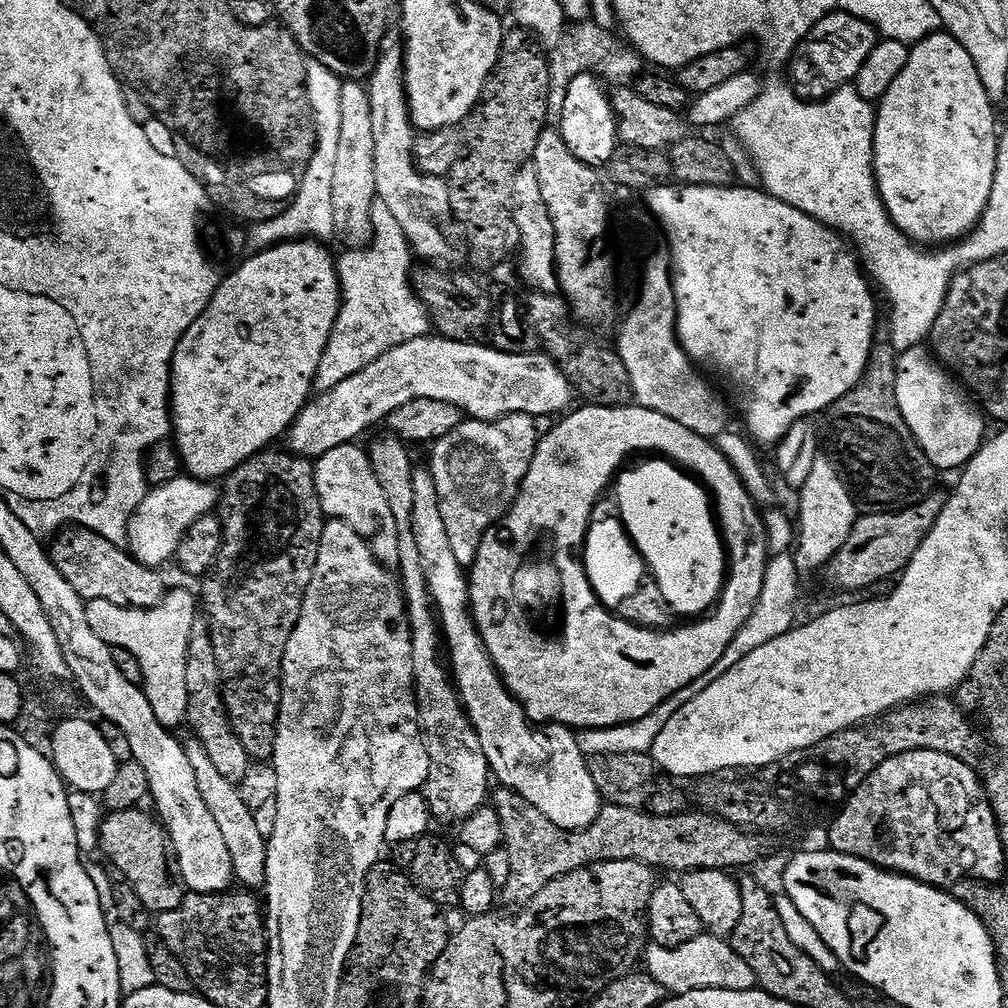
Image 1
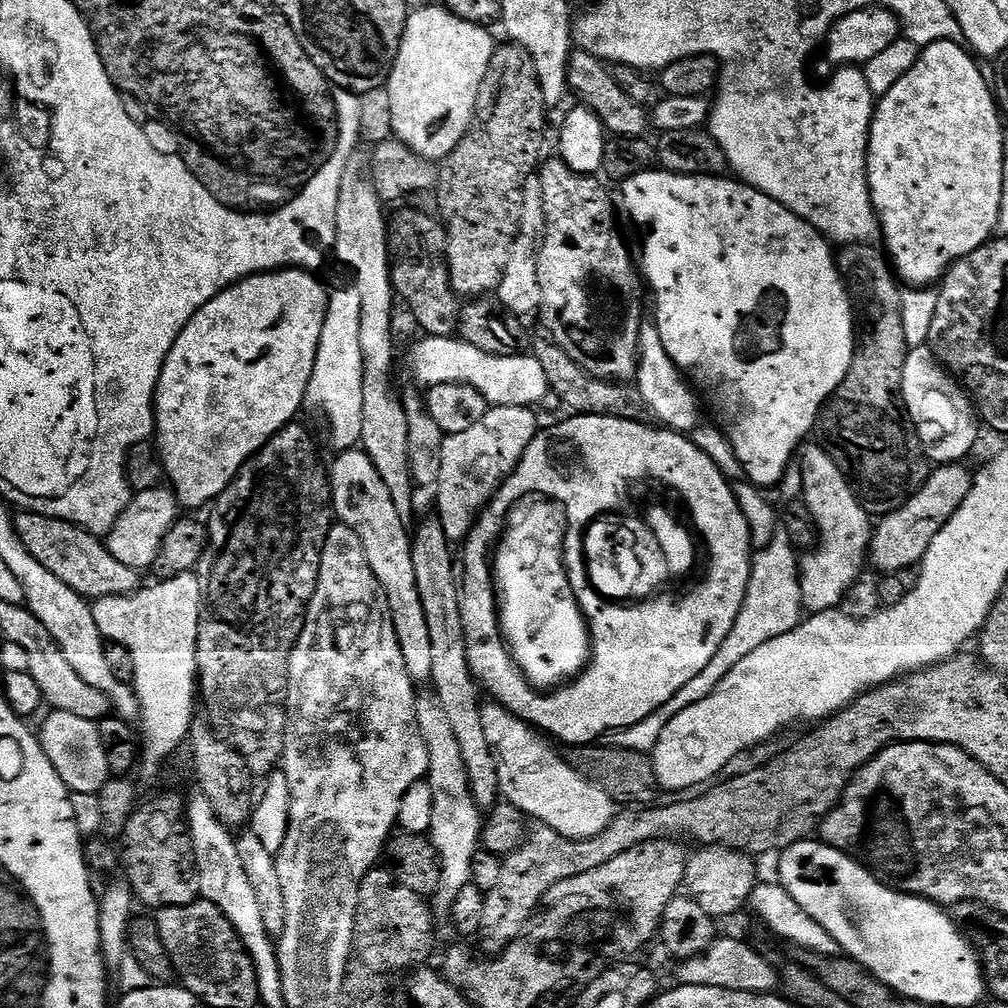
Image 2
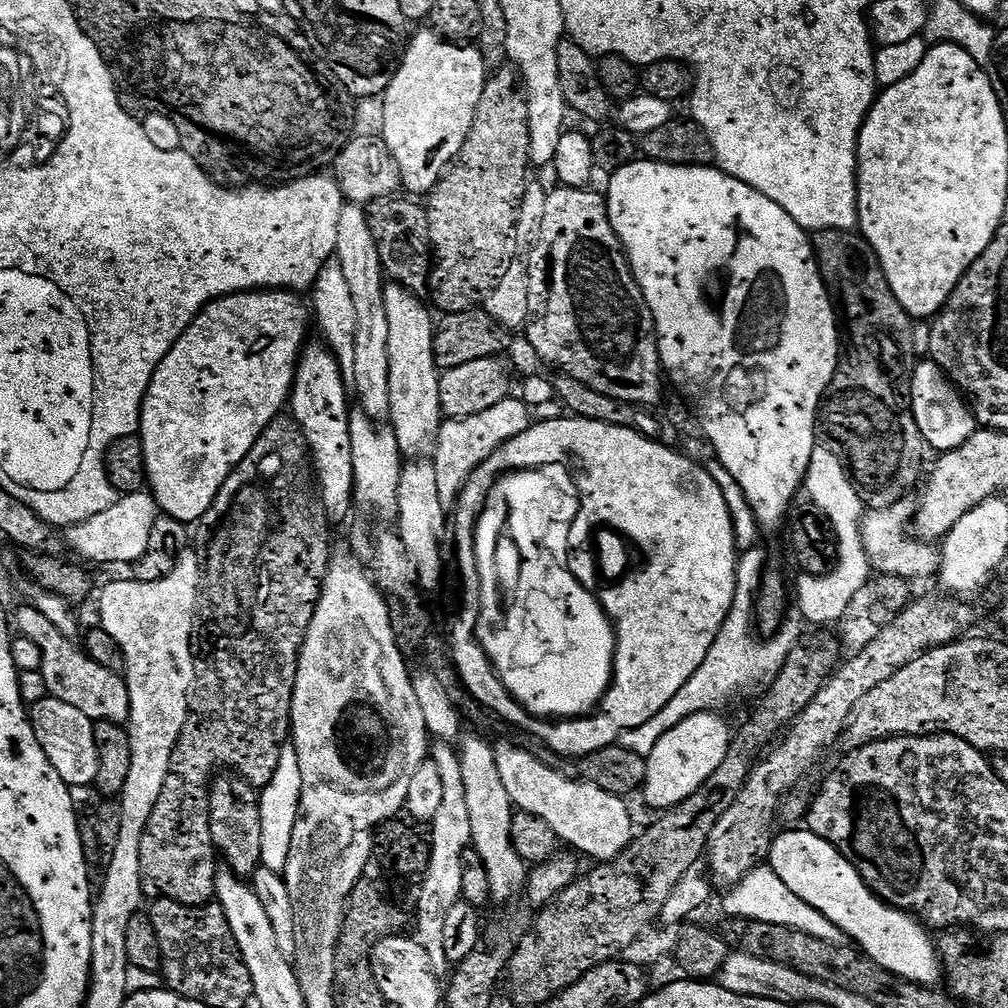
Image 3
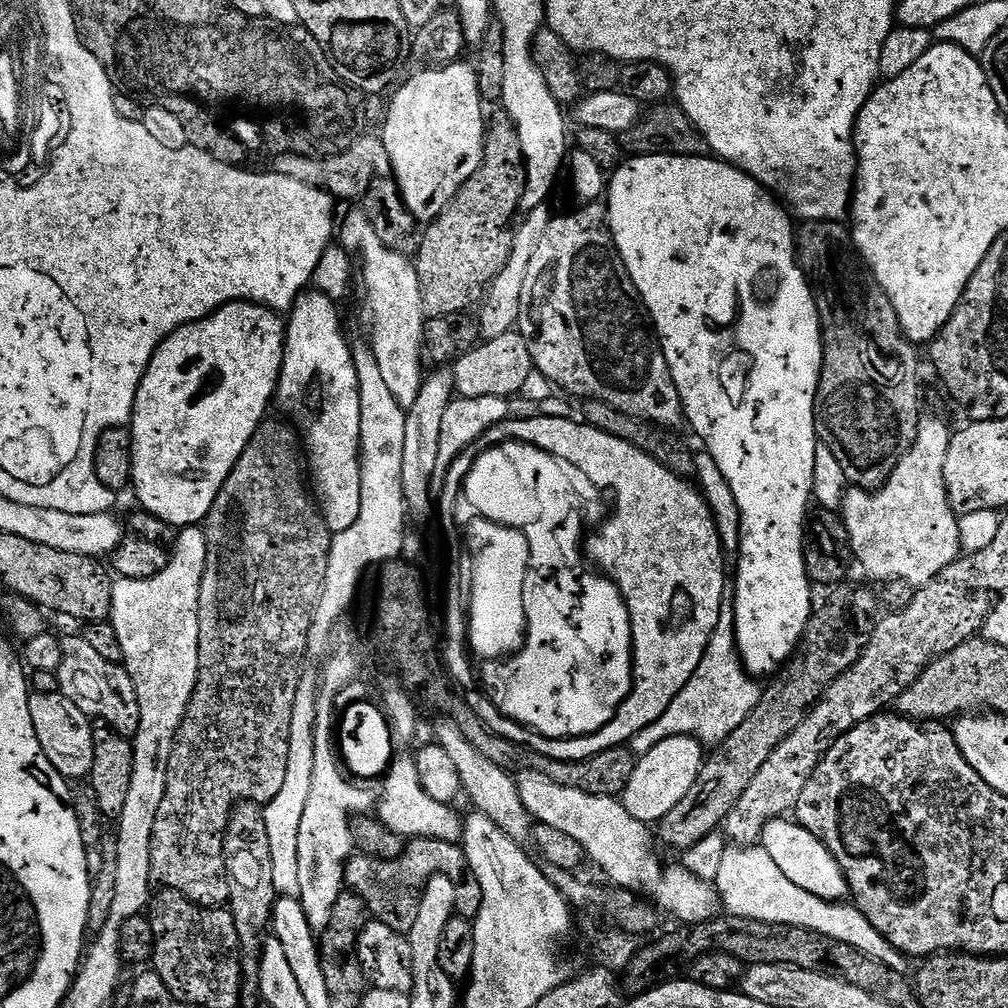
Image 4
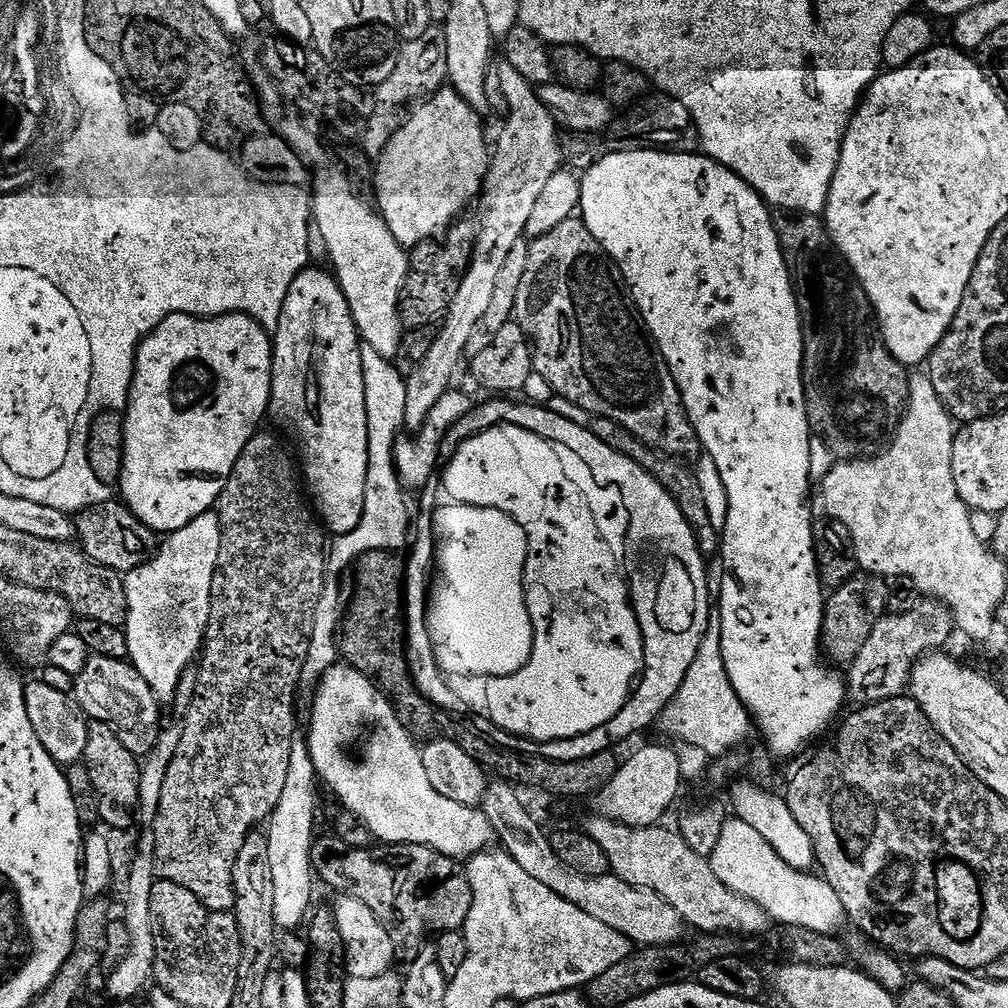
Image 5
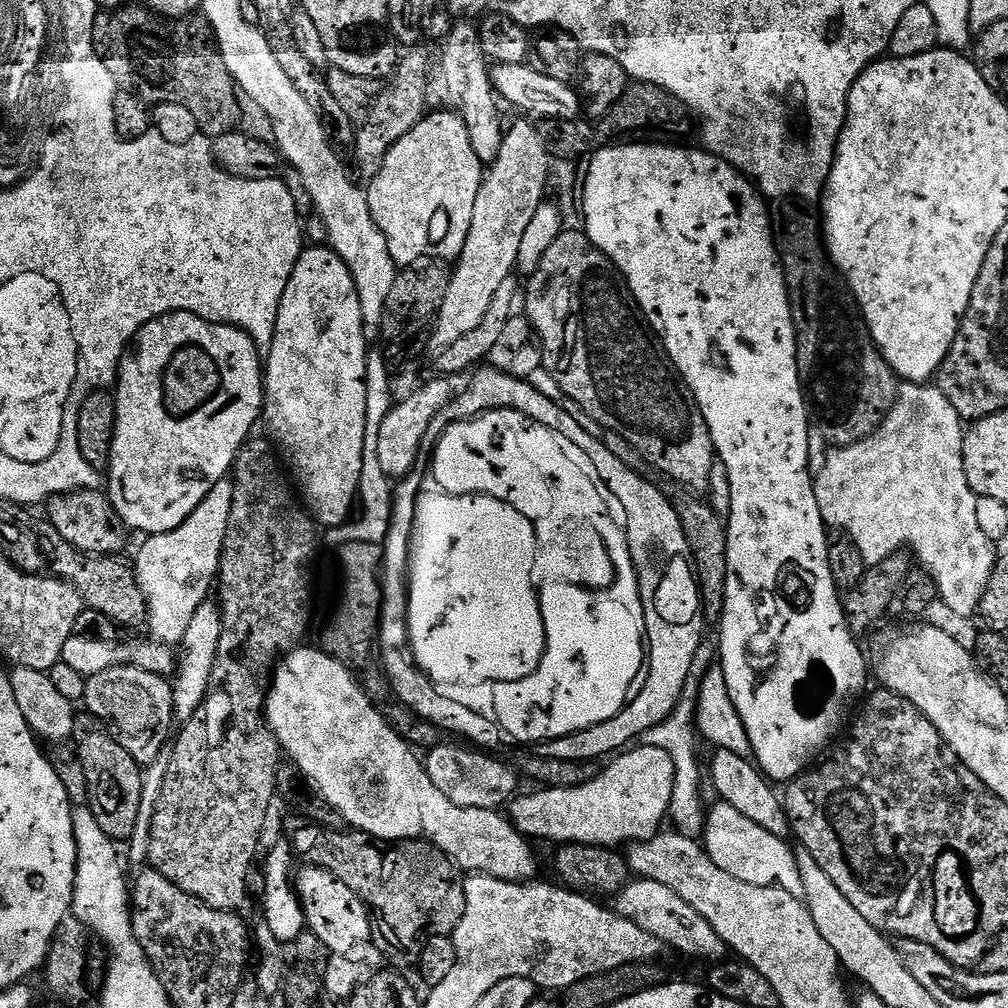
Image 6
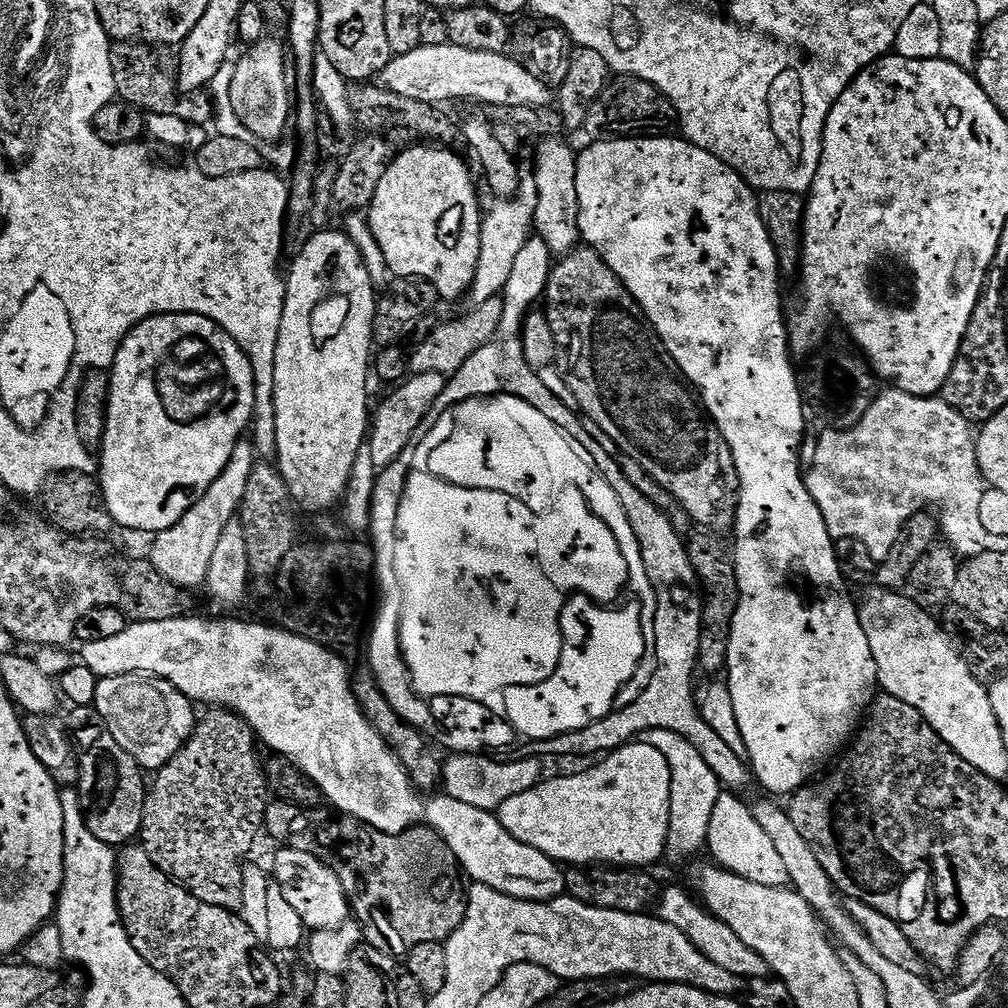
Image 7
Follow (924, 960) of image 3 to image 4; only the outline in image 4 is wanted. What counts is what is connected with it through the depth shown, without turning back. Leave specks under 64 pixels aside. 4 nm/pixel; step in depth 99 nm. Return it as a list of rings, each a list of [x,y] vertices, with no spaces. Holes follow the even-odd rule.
[[[792,818],[771,820],[764,827],[762,846],[767,849],[774,862],[778,862],[778,868],[790,878],[796,886],[802,886],[804,890],[833,902],[840,902],[849,895],[848,884],[844,881],[844,872],[838,866],[838,862],[830,854],[830,850],[810,830],[806,830],[801,824]]]

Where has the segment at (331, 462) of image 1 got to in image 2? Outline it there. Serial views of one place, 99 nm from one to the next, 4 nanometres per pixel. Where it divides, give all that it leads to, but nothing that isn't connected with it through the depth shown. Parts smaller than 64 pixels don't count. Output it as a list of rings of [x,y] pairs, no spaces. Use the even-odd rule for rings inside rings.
[[[355,447],[348,452],[339,453],[335,459],[336,461],[330,464],[332,510],[335,519],[350,530],[354,530],[354,534],[358,534],[362,542],[362,550],[366,550],[366,562],[370,562],[370,570],[374,570],[374,578],[378,578],[388,599],[394,630],[398,634],[398,646],[402,646],[402,658],[406,658],[406,670],[410,678],[413,682],[431,681],[434,661],[430,651],[430,626],[426,626],[426,610],[422,610],[422,598],[418,594],[418,578],[414,578],[414,554],[409,525],[402,522],[398,506],[394,506],[394,498],[390,498],[390,490],[386,490],[386,482],[382,482],[378,470],[374,470],[374,462],[364,451]]]

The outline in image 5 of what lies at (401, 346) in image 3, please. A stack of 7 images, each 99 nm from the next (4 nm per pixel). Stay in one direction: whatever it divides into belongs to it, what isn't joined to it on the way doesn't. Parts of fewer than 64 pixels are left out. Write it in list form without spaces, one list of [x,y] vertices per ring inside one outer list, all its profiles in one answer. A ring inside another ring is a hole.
[[[339,171],[315,173],[312,215],[322,232],[328,260],[333,264],[340,289],[346,294],[361,341],[374,346],[382,358],[395,361],[400,343],[406,340],[406,329],[400,323],[400,297],[408,281],[410,256],[398,238],[390,234],[380,212],[356,193],[358,188],[352,176]]]

